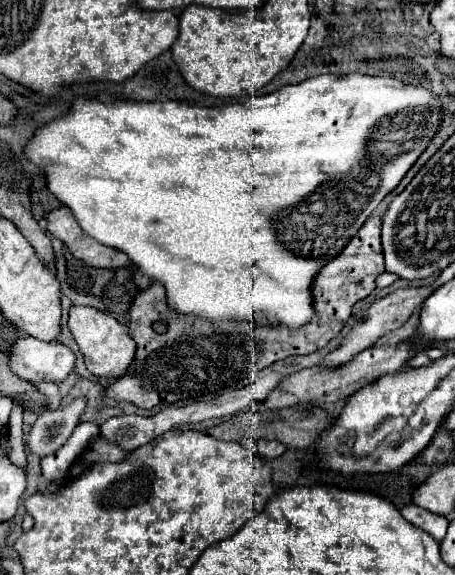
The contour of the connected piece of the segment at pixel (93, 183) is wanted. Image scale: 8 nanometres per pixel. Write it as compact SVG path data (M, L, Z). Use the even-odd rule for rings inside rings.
M365 74L347 76L315 76L301 84L283 86L277 92L251 96L244 102L227 104L221 108L191 106L181 100L155 100L155 102L101 102L97 98L75 98L71 110L35 130L31 140L25 144L23 154L29 162L45 172L47 190L67 206L79 226L97 242L121 250L149 280L163 284L167 294L167 308L179 314L195 314L209 318L209 322L219 320L255 320L261 326L275 322L285 328L299 328L311 322L315 316L311 284L315 274L341 254L345 244L361 230L363 222L371 216L377 204L401 182L405 172L419 158L423 148L429 144L439 128L439 102L431 90L415 88L395 78L377 78ZM301 210L337 210L327 222L313 218L311 214L301 214Z

